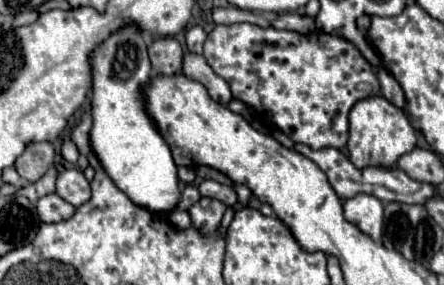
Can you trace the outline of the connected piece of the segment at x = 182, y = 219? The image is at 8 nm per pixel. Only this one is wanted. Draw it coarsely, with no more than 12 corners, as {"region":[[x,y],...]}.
{"region":[[173,211],[169,221],[179,231],[191,227],[187,211]]}

